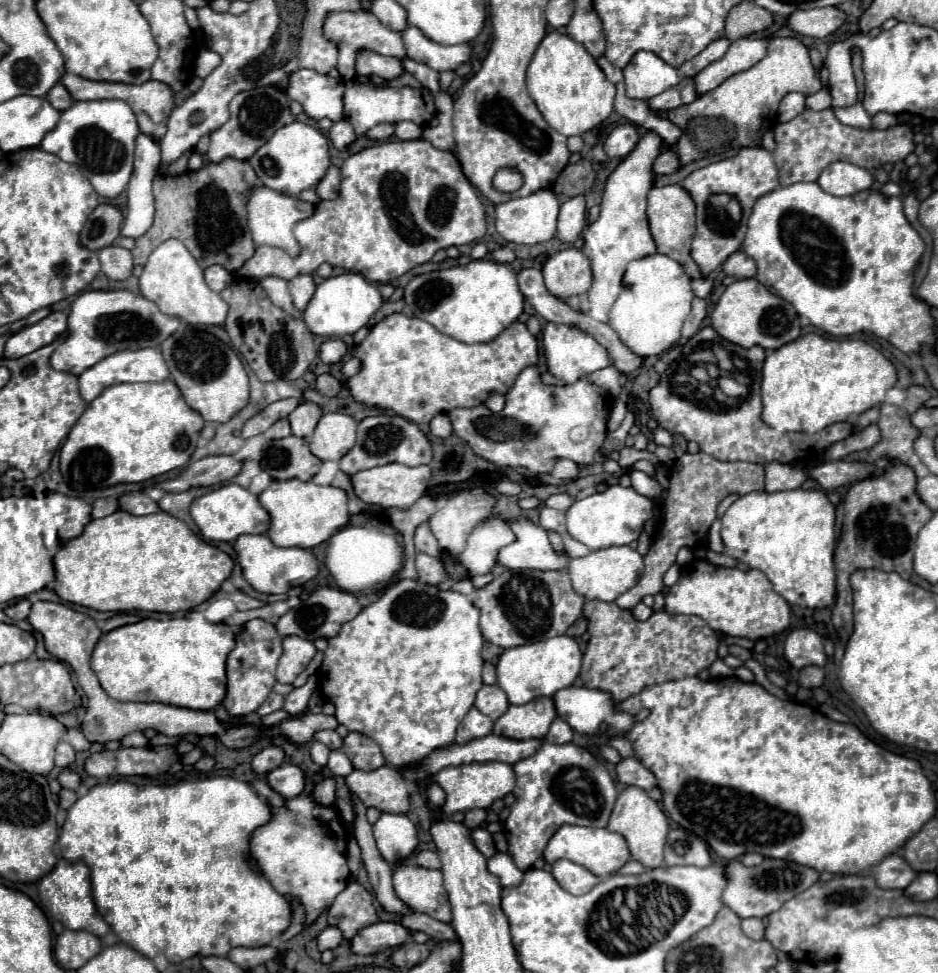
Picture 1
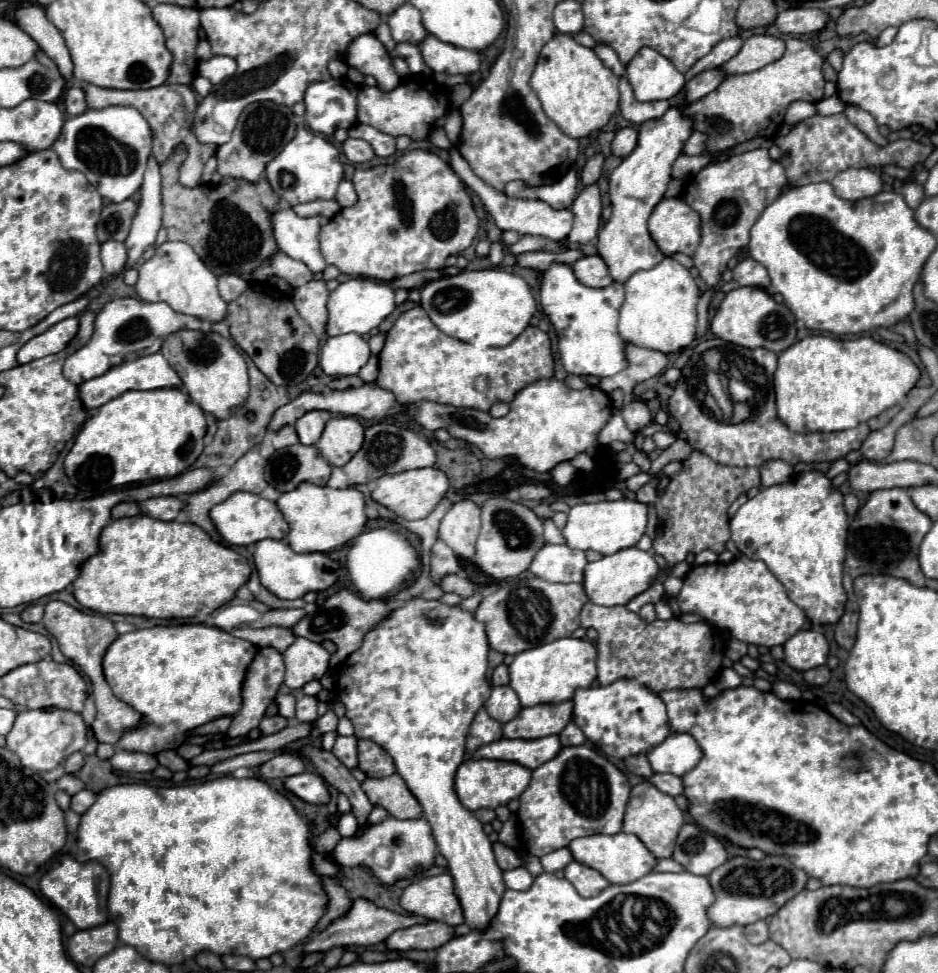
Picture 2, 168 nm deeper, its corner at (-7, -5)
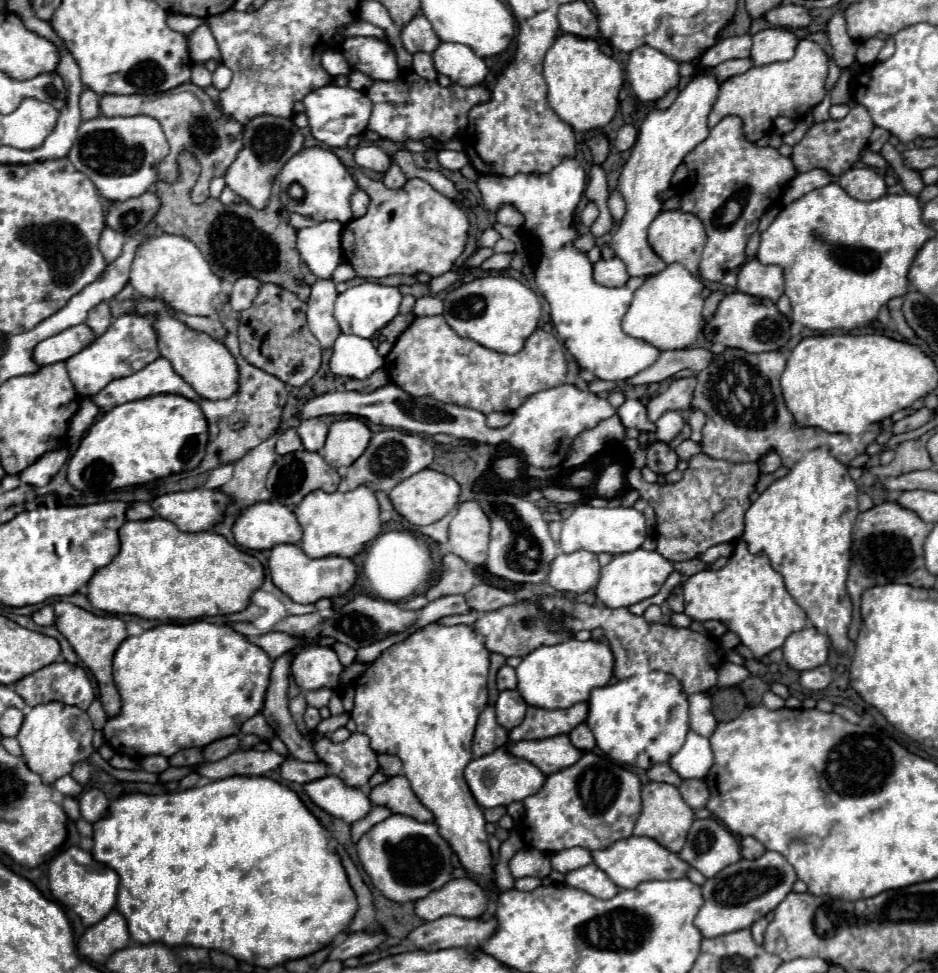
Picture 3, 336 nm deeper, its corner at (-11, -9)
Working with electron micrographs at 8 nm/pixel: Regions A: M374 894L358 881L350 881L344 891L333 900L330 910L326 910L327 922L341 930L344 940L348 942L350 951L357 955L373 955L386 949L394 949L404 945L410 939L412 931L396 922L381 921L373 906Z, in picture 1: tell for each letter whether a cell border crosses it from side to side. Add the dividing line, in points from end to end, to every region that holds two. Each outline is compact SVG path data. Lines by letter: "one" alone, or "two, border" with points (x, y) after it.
A: two, border (379, 920), (361, 928), (347, 941)

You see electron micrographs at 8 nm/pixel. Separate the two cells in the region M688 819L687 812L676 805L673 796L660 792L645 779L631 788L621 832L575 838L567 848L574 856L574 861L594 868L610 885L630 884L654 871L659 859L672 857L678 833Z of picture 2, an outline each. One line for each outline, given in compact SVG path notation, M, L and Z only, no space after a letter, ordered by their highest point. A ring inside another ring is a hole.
M645 779L641 784L639 783L631 788L622 831L638 836L644 843L644 847L648 848L649 852L652 852L656 859L671 858L674 853L678 833L688 819L687 812L682 811L676 805L673 796L660 792L658 788L653 787L653 784Z
M621 831L614 835L593 834L575 838L567 847L574 861L580 862L600 872L608 882L615 885L630 884L650 871L654 871L659 859L656 859L648 848L644 847L642 840L634 834Z

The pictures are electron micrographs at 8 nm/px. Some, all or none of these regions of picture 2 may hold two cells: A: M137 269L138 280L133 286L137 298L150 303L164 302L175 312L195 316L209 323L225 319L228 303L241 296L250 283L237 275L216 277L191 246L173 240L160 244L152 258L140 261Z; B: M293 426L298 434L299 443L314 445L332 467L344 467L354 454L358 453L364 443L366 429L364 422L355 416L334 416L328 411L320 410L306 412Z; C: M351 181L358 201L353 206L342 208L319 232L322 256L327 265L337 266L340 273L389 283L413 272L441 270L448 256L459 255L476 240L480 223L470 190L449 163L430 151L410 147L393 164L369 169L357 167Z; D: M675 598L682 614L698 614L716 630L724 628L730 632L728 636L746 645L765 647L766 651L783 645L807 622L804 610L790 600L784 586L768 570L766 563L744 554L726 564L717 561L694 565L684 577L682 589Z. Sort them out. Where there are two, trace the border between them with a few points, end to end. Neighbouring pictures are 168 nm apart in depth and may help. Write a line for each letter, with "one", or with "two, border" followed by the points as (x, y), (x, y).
A: two, border (218, 277), (216, 285), (219, 295), (227, 303)
B: two, border (333, 415), (323, 427), (315, 444)
C: one
D: one

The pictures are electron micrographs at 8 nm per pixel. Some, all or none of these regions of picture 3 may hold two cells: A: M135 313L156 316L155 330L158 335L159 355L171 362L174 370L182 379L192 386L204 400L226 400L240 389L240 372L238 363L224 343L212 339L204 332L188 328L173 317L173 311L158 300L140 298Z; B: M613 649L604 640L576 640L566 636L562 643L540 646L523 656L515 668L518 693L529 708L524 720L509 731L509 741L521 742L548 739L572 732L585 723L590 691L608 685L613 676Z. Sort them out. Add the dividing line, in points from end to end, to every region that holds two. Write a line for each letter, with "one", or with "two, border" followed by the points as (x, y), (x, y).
A: one
B: two, border (586, 702), (580, 701), (563, 709), (529, 706)

